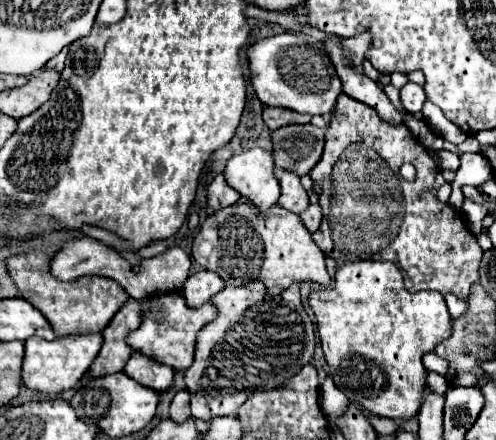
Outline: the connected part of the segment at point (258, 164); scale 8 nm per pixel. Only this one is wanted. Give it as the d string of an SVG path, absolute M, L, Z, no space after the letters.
M260 146L244 150L228 160L226 182L260 210L270 208L280 198L280 184L274 176L274 154Z

